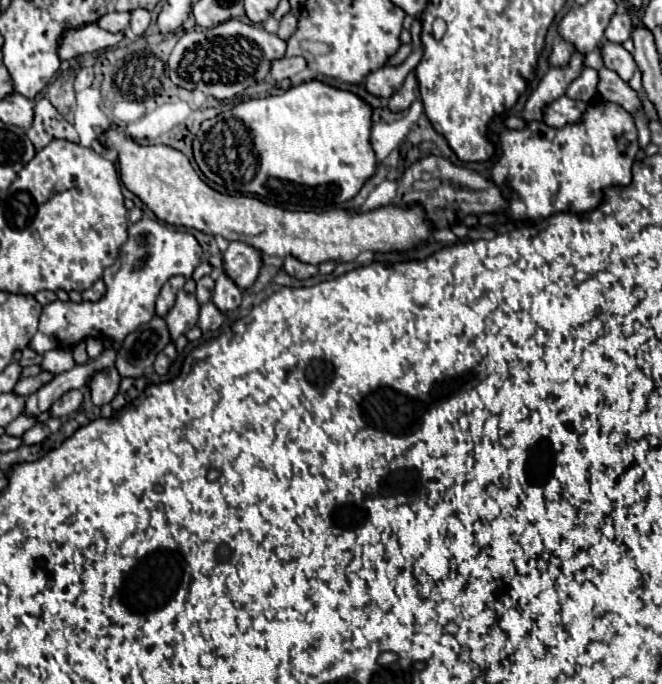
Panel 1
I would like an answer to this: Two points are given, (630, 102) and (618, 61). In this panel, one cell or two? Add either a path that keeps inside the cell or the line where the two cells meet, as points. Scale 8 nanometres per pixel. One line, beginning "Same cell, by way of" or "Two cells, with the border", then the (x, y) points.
Two cells, with the border (604, 67), (614, 70), (622, 80), (627, 82)

